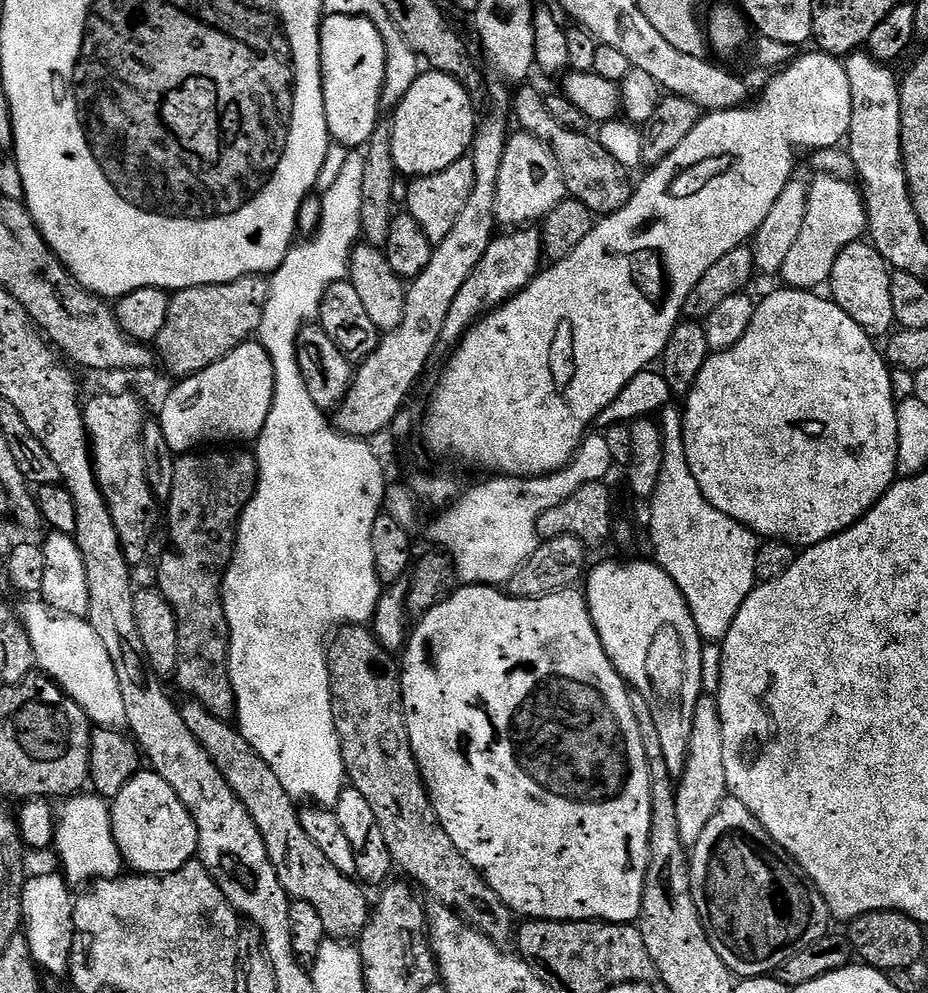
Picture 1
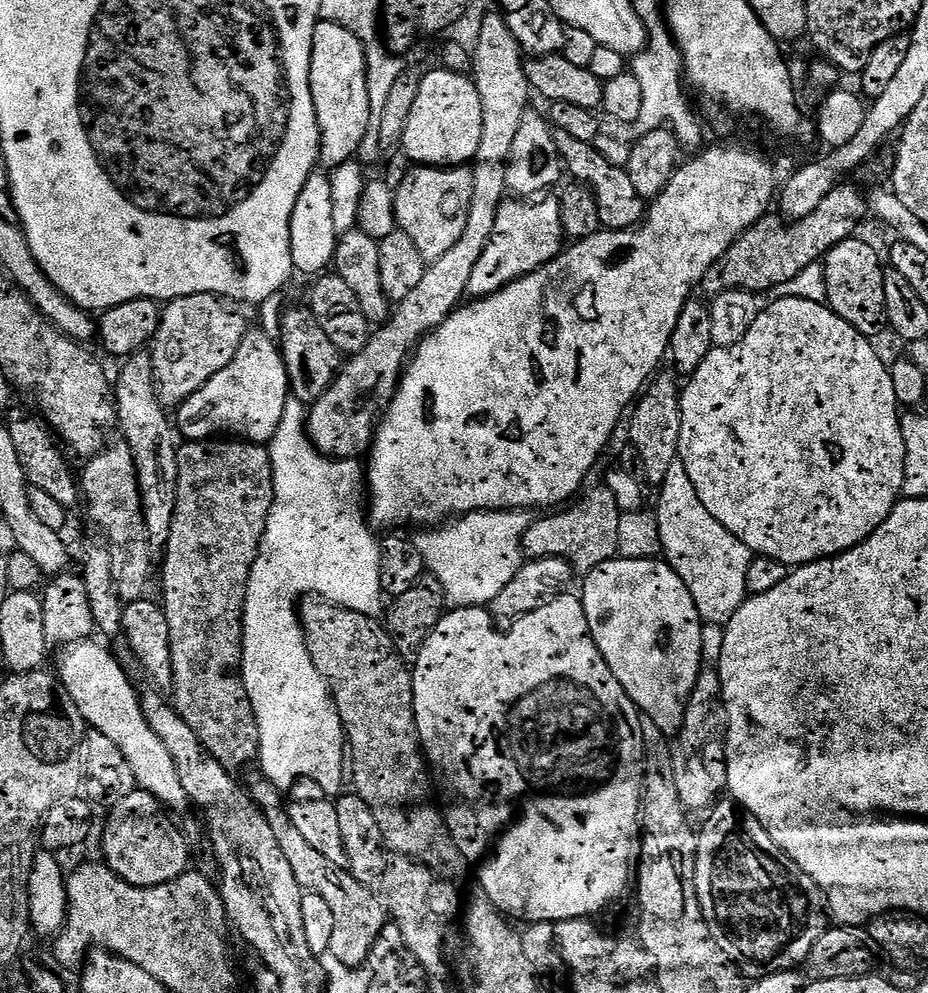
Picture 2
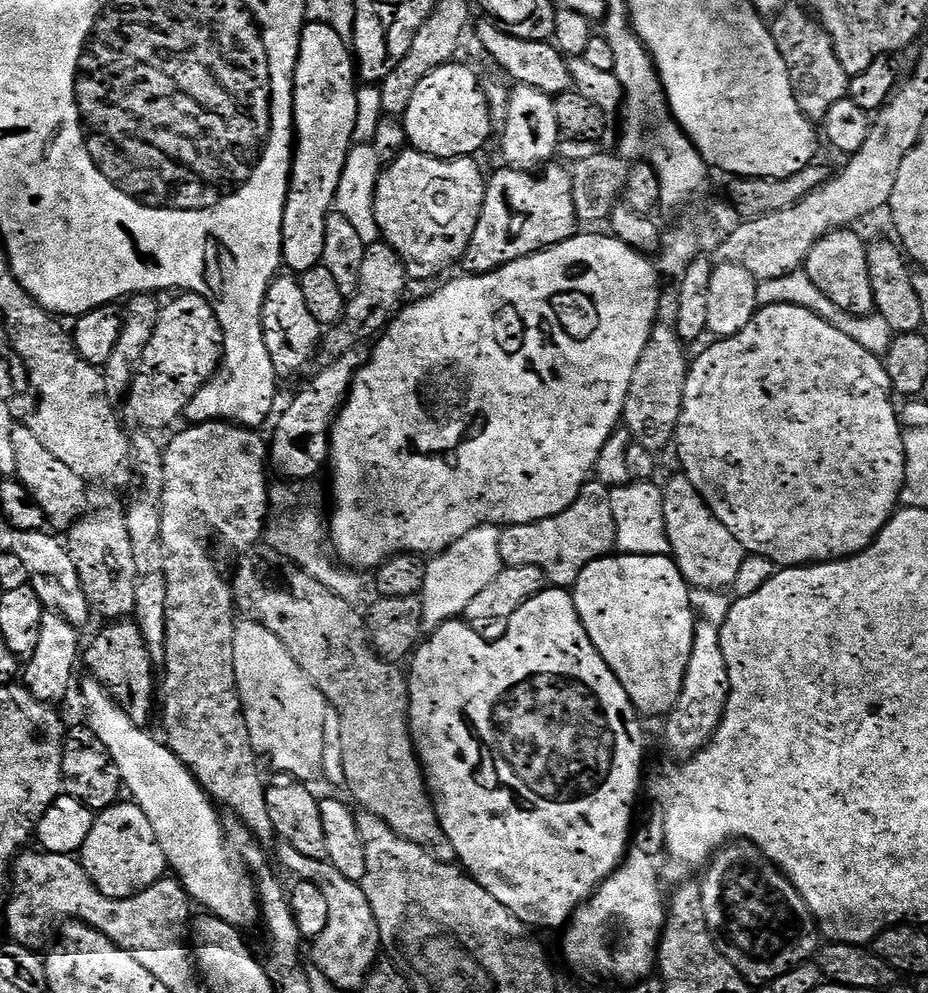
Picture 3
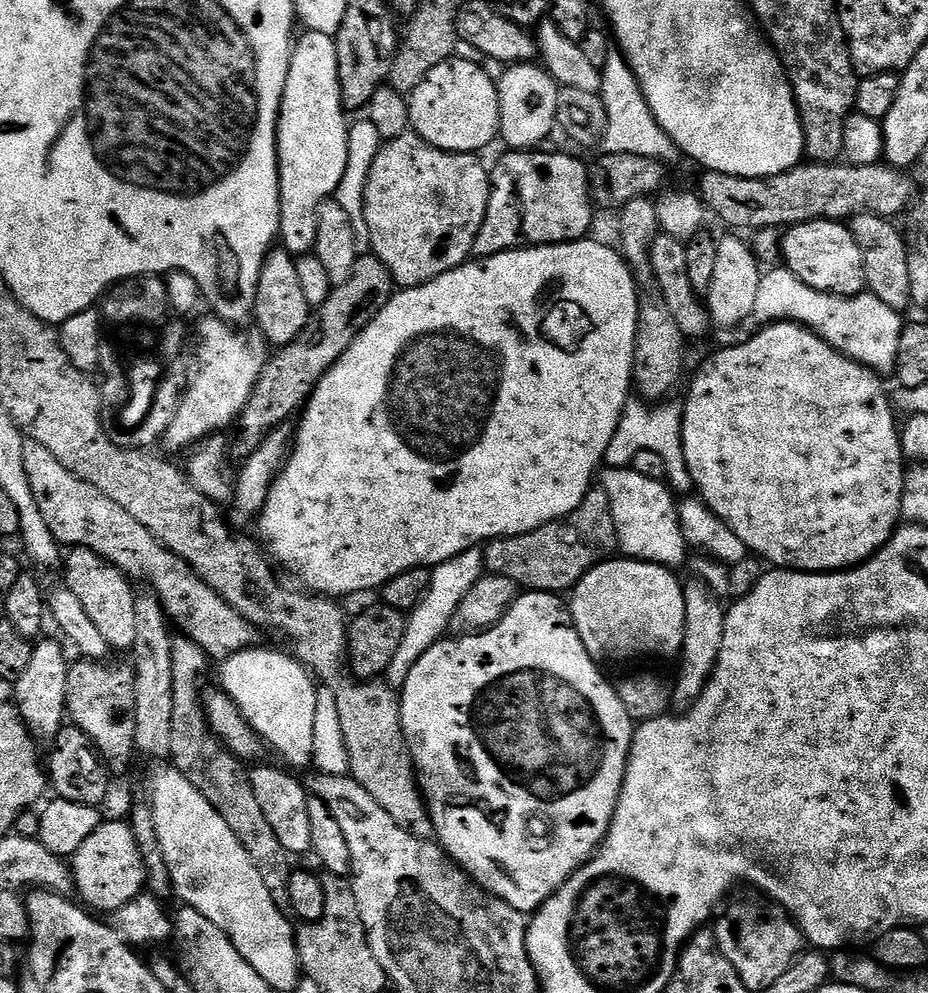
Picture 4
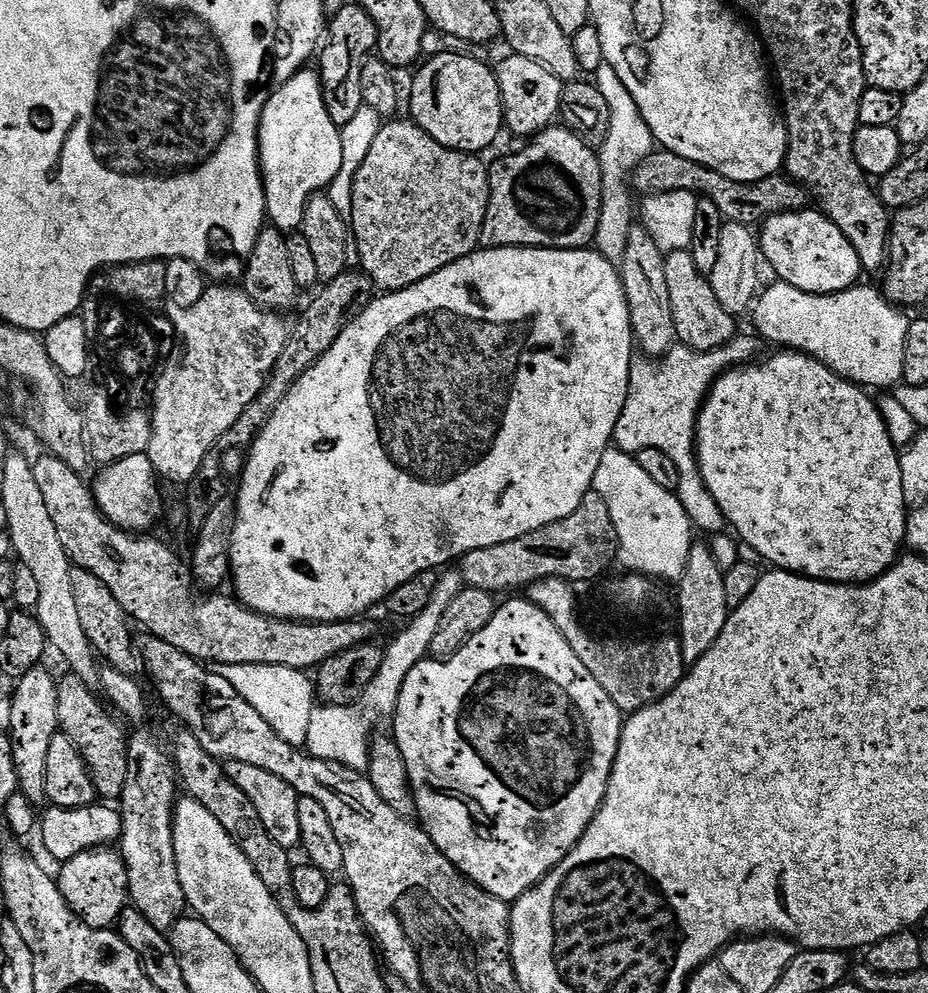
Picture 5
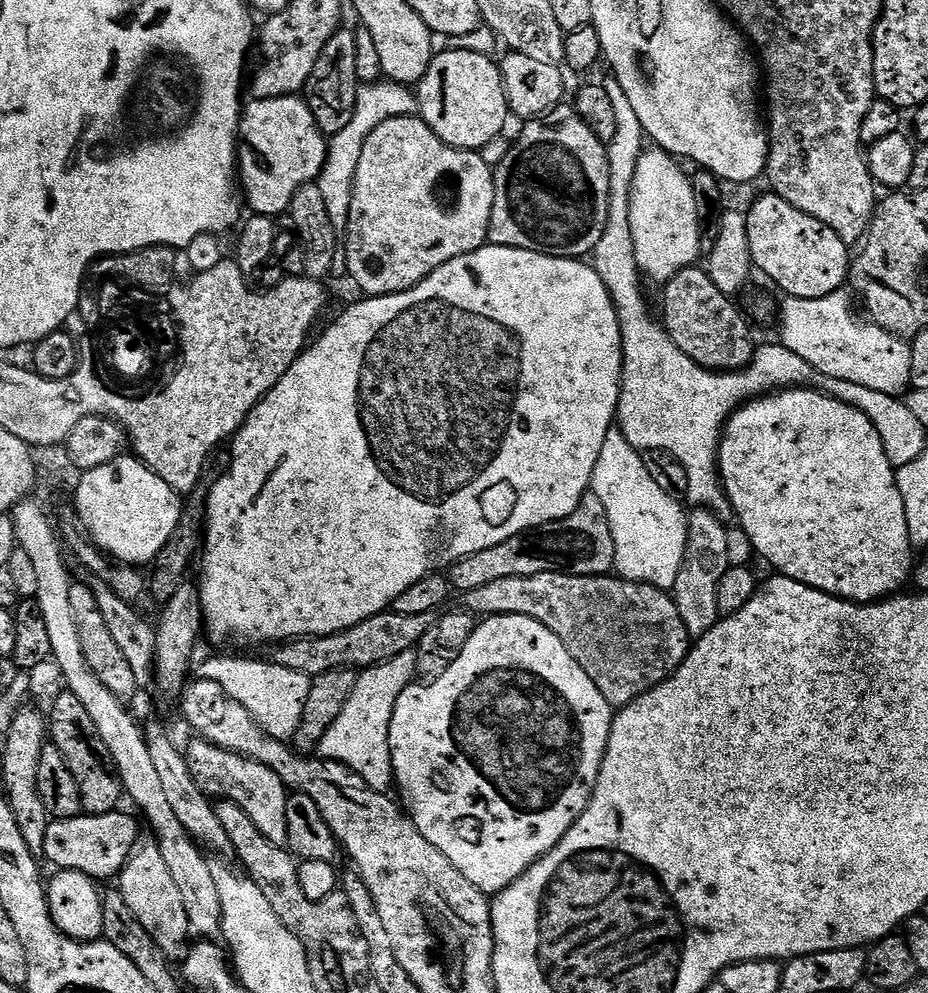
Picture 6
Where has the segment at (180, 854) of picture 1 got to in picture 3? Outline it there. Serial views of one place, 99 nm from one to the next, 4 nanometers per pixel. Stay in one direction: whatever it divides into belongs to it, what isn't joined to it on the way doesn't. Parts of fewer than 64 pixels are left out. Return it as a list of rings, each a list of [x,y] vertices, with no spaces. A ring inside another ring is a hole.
[[[117,802],[96,816],[94,826],[81,846],[78,859],[90,882],[106,894],[106,898],[130,898],[145,892],[169,871],[168,859],[150,826],[150,818],[134,802]]]

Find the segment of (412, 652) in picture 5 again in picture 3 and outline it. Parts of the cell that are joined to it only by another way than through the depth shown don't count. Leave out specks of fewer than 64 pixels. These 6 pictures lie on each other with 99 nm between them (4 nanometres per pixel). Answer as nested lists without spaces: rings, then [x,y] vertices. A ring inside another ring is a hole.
[[[487,524],[458,538],[444,552],[437,552],[427,561],[426,582],[420,596],[425,629],[435,630],[446,621],[463,617],[466,606],[506,565],[499,549],[500,528]]]

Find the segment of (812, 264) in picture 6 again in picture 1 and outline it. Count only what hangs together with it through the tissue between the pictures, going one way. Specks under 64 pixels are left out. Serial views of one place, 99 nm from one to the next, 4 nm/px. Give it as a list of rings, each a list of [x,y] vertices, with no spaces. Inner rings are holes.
[[[857,242],[846,246],[834,262],[830,281],[831,299],[835,300],[839,308],[846,310],[846,314],[850,314],[850,318],[854,318],[854,322],[858,322],[858,326],[865,328],[873,338],[887,337],[896,324],[894,301],[890,298],[892,273],[893,269],[888,261],[882,254],[878,254],[878,250],[870,242]]]

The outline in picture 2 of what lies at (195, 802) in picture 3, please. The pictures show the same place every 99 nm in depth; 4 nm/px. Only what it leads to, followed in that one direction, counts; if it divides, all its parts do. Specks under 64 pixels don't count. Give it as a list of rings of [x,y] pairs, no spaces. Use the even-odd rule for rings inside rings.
[[[86,639],[81,642],[81,644],[70,644],[67,645],[66,651],[68,652],[64,656],[64,661],[60,664],[60,672],[58,671],[58,680],[59,683],[62,685],[65,692],[68,693],[68,699],[72,702],[72,707],[76,709],[79,719],[81,721],[84,720],[88,723],[87,727],[94,732],[101,732],[106,736],[106,738],[110,738],[110,742],[114,742],[114,746],[118,746],[118,750],[122,758],[126,760],[126,766],[130,768],[132,771],[132,780],[134,781],[135,787],[137,789],[143,790],[151,794],[154,799],[160,802],[161,805],[167,806],[168,803],[172,800],[172,788],[174,792],[174,785],[176,784],[177,774],[174,770],[174,764],[170,762],[169,755],[165,752],[165,747],[162,746],[160,742],[157,740],[157,735],[154,734],[152,730],[150,730],[148,723],[144,718],[144,712],[140,709],[140,699],[138,697],[137,692],[135,693],[132,690],[132,684],[128,681],[128,676],[124,673],[124,668],[122,665],[119,664],[118,661],[115,660],[114,657],[111,656],[110,653],[107,652],[106,649],[103,648],[100,644],[92,644],[93,641],[91,639]]]

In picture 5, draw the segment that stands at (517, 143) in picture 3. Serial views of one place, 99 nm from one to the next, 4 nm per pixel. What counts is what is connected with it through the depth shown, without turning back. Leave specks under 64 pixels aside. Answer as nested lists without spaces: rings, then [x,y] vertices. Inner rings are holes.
[[[508,54],[508,57],[495,65],[496,81],[500,87],[500,97],[504,107],[504,123],[507,131],[516,136],[531,138],[544,131],[560,116],[560,99],[564,93],[564,84],[546,66],[530,62],[530,58]]]

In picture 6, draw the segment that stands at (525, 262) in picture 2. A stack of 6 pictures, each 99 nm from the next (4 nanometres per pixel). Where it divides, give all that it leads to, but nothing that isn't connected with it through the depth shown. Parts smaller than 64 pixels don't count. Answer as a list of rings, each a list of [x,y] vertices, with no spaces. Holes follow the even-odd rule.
[[[557,106],[550,112],[545,112],[539,118],[533,118],[523,125],[520,137],[512,140],[512,148],[502,158],[500,164],[494,168],[494,210],[490,218],[490,230],[488,231],[488,243],[506,246],[507,248],[517,248],[518,250],[530,250],[531,252],[541,252],[547,256],[566,256],[569,258],[584,258],[591,254],[598,246],[602,238],[602,230],[606,230],[606,218],[608,217],[608,207],[610,206],[610,162],[608,161],[608,149],[605,141],[599,140],[582,122],[582,118],[576,113],[575,107]]]

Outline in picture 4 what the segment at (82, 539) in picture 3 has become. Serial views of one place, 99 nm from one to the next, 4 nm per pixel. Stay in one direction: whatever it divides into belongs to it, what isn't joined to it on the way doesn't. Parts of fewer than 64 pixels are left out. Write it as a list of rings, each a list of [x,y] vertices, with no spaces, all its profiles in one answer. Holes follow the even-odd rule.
[[[73,547],[69,552],[72,553],[69,556],[67,553],[62,564],[63,583],[74,594],[74,598],[82,602],[90,622],[94,622],[102,638],[106,638],[109,649],[116,651],[117,648],[118,651],[127,653],[134,646],[134,638],[137,636],[134,615],[137,593],[132,592],[133,585],[128,577],[123,576],[109,560],[103,560],[98,554],[77,547]]]

